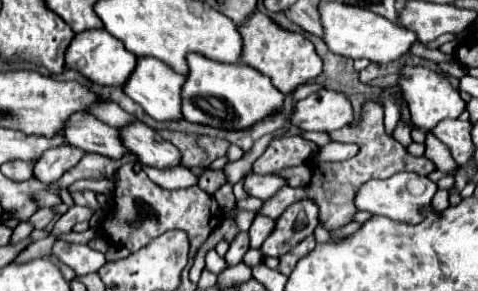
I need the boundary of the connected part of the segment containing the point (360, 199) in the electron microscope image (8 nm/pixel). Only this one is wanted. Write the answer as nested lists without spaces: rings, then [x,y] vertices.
[[[399,172],[387,180],[369,180],[365,182],[359,192],[355,194],[355,206],[357,210],[365,210],[369,214],[377,214],[377,216],[385,216],[391,220],[405,220],[409,224],[417,224],[421,222],[421,214],[419,210],[423,206],[431,204],[433,194],[437,192],[437,184],[431,182],[427,176],[419,176],[413,172]]]

